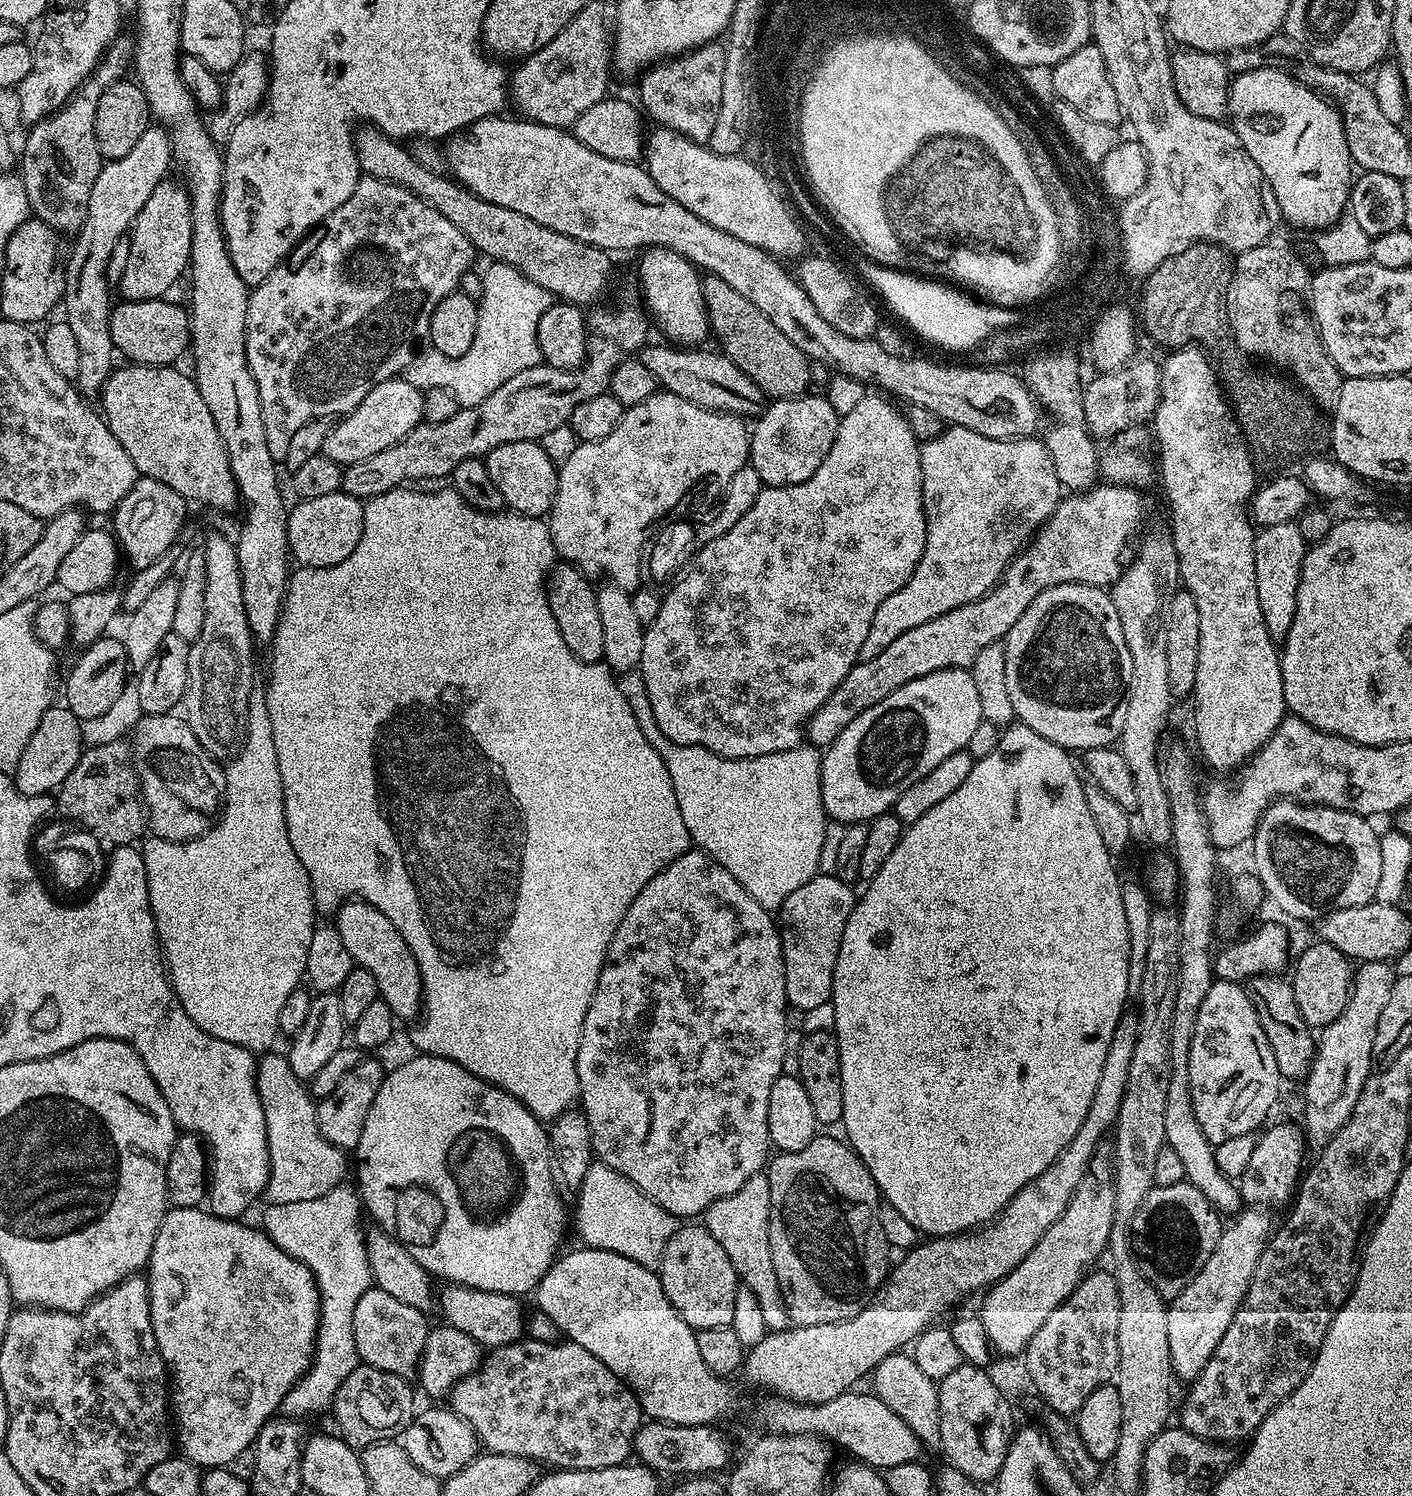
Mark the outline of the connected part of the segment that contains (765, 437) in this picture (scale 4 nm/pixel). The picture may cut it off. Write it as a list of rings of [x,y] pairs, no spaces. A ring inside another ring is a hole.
[[[810,395],[773,399],[751,425],[748,445],[750,463],[754,470],[758,470],[758,478],[762,478],[769,488],[806,482],[814,470],[822,466],[822,458],[830,454],[830,446],[834,446],[840,415],[834,406],[830,406],[827,395]]]

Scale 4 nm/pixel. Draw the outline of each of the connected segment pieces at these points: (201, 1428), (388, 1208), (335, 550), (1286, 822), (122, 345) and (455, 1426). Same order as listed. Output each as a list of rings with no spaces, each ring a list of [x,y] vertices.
[[[169,1207],[164,1214],[164,1221],[158,1230],[158,1238],[154,1238],[154,1246],[152,1253],[146,1265],[146,1279],[148,1282],[148,1301],[150,1302],[150,1326],[154,1330],[154,1342],[160,1351],[160,1357],[164,1360],[167,1379],[170,1381],[170,1416],[174,1421],[174,1432],[178,1437],[178,1448],[184,1459],[199,1464],[201,1469],[222,1468],[230,1466],[234,1462],[234,1458],[238,1458],[238,1454],[242,1454],[242,1450],[253,1447],[256,1442],[256,1435],[262,1430],[262,1426],[270,1419],[277,1415],[282,1398],[286,1398],[286,1394],[290,1394],[292,1387],[304,1377],[304,1373],[312,1365],[312,1354],[316,1351],[316,1331],[320,1328],[320,1292],[316,1288],[316,1279],[314,1274],[302,1262],[298,1262],[298,1258],[294,1258],[290,1254],[286,1254],[286,1250],[282,1250],[278,1245],[269,1238],[267,1232],[259,1227],[251,1228],[248,1224],[240,1224],[239,1219],[224,1220],[221,1216],[212,1215],[211,1211],[199,1208],[177,1208]]]
[[[416,1054],[413,1057],[413,1060],[398,1065],[393,1072],[391,1069],[385,1075],[382,1086],[378,1086],[378,1094],[374,1094],[374,1106],[370,1106],[370,1114],[366,1114],[366,1126],[362,1126],[362,1138],[354,1150],[355,1183],[358,1185],[363,1211],[376,1219],[373,1220],[375,1227],[402,1242],[402,1246],[410,1250],[412,1257],[427,1270],[429,1276],[441,1276],[441,1281],[461,1284],[474,1290],[523,1297],[524,1292],[531,1293],[546,1275],[553,1260],[557,1259],[561,1251],[560,1243],[564,1240],[564,1204],[560,1201],[561,1193],[552,1175],[552,1148],[548,1144],[545,1125],[528,1107],[518,1102],[518,1098],[485,1084],[482,1078],[458,1066],[458,1062],[450,1062],[441,1056]]]
[[[342,490],[291,505],[288,514],[288,550],[291,559],[306,568],[325,568],[350,558],[350,554],[354,554],[354,546],[358,546],[358,538],[362,538],[364,505],[365,501]]]
[[[1281,798],[1274,801],[1270,807],[1264,811],[1262,818],[1258,822],[1256,832],[1250,841],[1252,848],[1252,864],[1254,875],[1256,875],[1261,886],[1264,887],[1264,895],[1269,901],[1273,900],[1282,911],[1288,916],[1293,916],[1296,920],[1319,921],[1325,912],[1332,912],[1336,908],[1349,908],[1350,906],[1362,906],[1373,903],[1378,878],[1382,878],[1382,846],[1380,845],[1381,833],[1372,829],[1373,821],[1366,816],[1359,816],[1346,810],[1337,808],[1325,808],[1322,804],[1302,804],[1299,800],[1291,798]]]
[[[171,299],[124,300],[113,307],[108,318],[112,347],[133,364],[172,366],[180,355],[187,353],[192,339],[190,312],[187,307],[171,304]]]
[[[421,1407],[402,1434],[402,1443],[406,1454],[410,1454],[410,1462],[426,1474],[437,1478],[447,1478],[458,1474],[481,1451],[480,1439],[474,1434],[472,1427],[463,1420],[451,1407],[424,1408]]]

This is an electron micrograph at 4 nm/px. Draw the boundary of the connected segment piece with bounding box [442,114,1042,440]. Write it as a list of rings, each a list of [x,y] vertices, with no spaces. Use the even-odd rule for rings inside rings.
[[[497,114],[482,118],[455,136],[447,137],[443,145],[448,172],[478,198],[494,202],[494,206],[506,206],[506,210],[515,210],[517,214],[526,214],[526,218],[534,218],[538,226],[546,226],[583,244],[603,248],[609,254],[624,252],[627,248],[644,250],[649,246],[674,250],[696,265],[697,269],[722,278],[733,290],[762,310],[810,361],[825,364],[829,370],[841,376],[858,378],[865,386],[872,387],[873,384],[876,387],[873,389],[893,392],[900,399],[908,400],[904,402],[909,405],[930,410],[930,414],[937,416],[945,425],[974,430],[974,434],[995,440],[1032,438],[1041,431],[1042,406],[1017,373],[1015,376],[1012,372],[1003,372],[1006,370],[1000,366],[959,368],[956,364],[939,364],[936,360],[895,357],[883,350],[874,338],[863,340],[842,334],[842,330],[834,330],[834,326],[830,326],[830,322],[818,314],[814,302],[810,302],[810,294],[806,294],[799,279],[793,273],[791,276],[777,257],[771,252],[763,252],[758,246],[750,246],[750,242],[742,242],[742,238],[734,238],[734,234],[726,234],[726,230],[718,230],[718,226],[710,226],[710,222],[702,222],[698,214],[690,214],[682,202],[674,202],[674,198],[670,198],[670,194],[666,194],[666,190],[662,190],[662,186],[650,178],[647,167],[630,160],[606,158],[606,154],[598,154],[598,150],[582,146],[571,131],[535,124],[533,120],[507,120],[506,117]]]

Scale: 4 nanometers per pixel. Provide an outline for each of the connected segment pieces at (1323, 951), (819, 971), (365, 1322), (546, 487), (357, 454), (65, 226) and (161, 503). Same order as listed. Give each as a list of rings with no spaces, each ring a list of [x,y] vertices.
[[[1323,942],[1315,943],[1302,949],[1297,960],[1295,957],[1290,968],[1290,983],[1294,990],[1294,1002],[1298,1002],[1302,1018],[1309,1028],[1319,1030],[1334,1022],[1334,1018],[1346,1010],[1348,995],[1352,993],[1354,964],[1342,954],[1342,950]]]
[[[817,874],[806,886],[798,886],[778,910],[786,998],[793,1009],[797,1008],[797,1013],[803,1014],[831,1001],[842,930],[846,930],[846,922],[858,899],[852,891],[853,885],[842,882],[835,874]]]
[[[368,1288],[358,1298],[358,1306],[354,1306],[354,1346],[361,1361],[390,1374],[411,1377],[411,1372],[413,1375],[419,1369],[420,1355],[426,1346],[428,1319],[425,1313],[414,1310],[414,1306],[406,1306],[406,1302],[398,1302],[398,1298],[386,1294],[386,1290]]]
[[[528,440],[498,445],[486,456],[486,463],[494,486],[498,486],[498,494],[502,494],[505,505],[511,511],[537,518],[547,517],[551,513],[558,494],[560,474],[558,464],[546,454],[540,442]]]
[[[393,378],[374,386],[374,390],[370,390],[370,394],[358,402],[354,411],[339,417],[329,427],[323,456],[347,466],[386,450],[386,446],[394,446],[394,442],[406,438],[406,434],[410,434],[410,430],[425,419],[424,396],[425,393],[407,378]]]
[[[117,35],[112,45],[104,49],[104,57],[96,65],[96,69],[82,82],[75,96],[27,129],[28,137],[24,140],[24,152],[22,148],[22,155],[18,160],[18,175],[24,181],[24,192],[28,195],[31,215],[37,220],[46,222],[46,226],[50,226],[57,234],[79,232],[86,218],[86,206],[90,206],[90,190],[94,190],[94,182],[98,178],[102,163],[94,134],[94,114],[98,114],[98,98],[102,98],[102,94],[106,94],[110,86],[114,86],[122,79],[125,75],[124,68],[131,69],[134,64],[133,37],[124,35]]]
[[[140,476],[130,494],[122,498],[122,502],[110,516],[110,528],[122,549],[123,559],[127,563],[129,560],[133,569],[145,568],[158,562],[158,558],[162,558],[167,552],[173,551],[172,543],[184,528],[184,515],[188,508],[189,501],[182,494],[178,494],[178,490],[170,490],[166,482]]]

